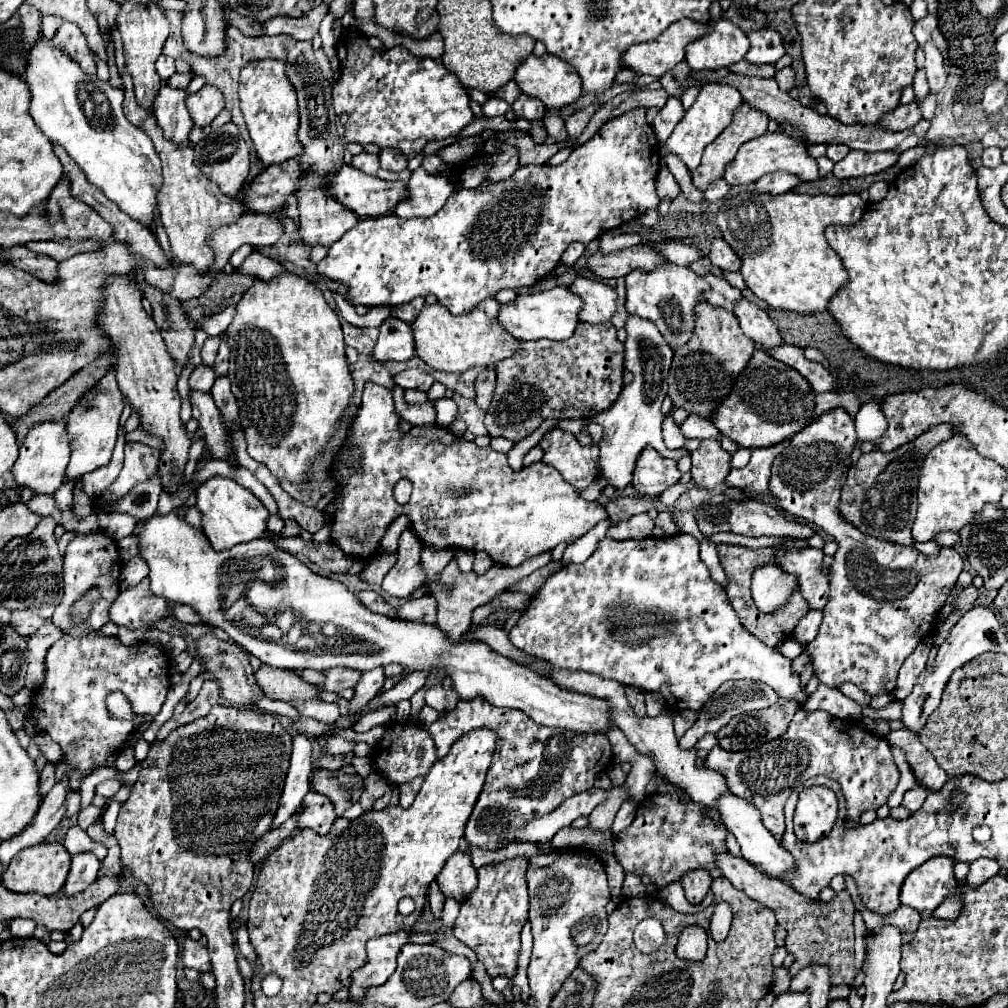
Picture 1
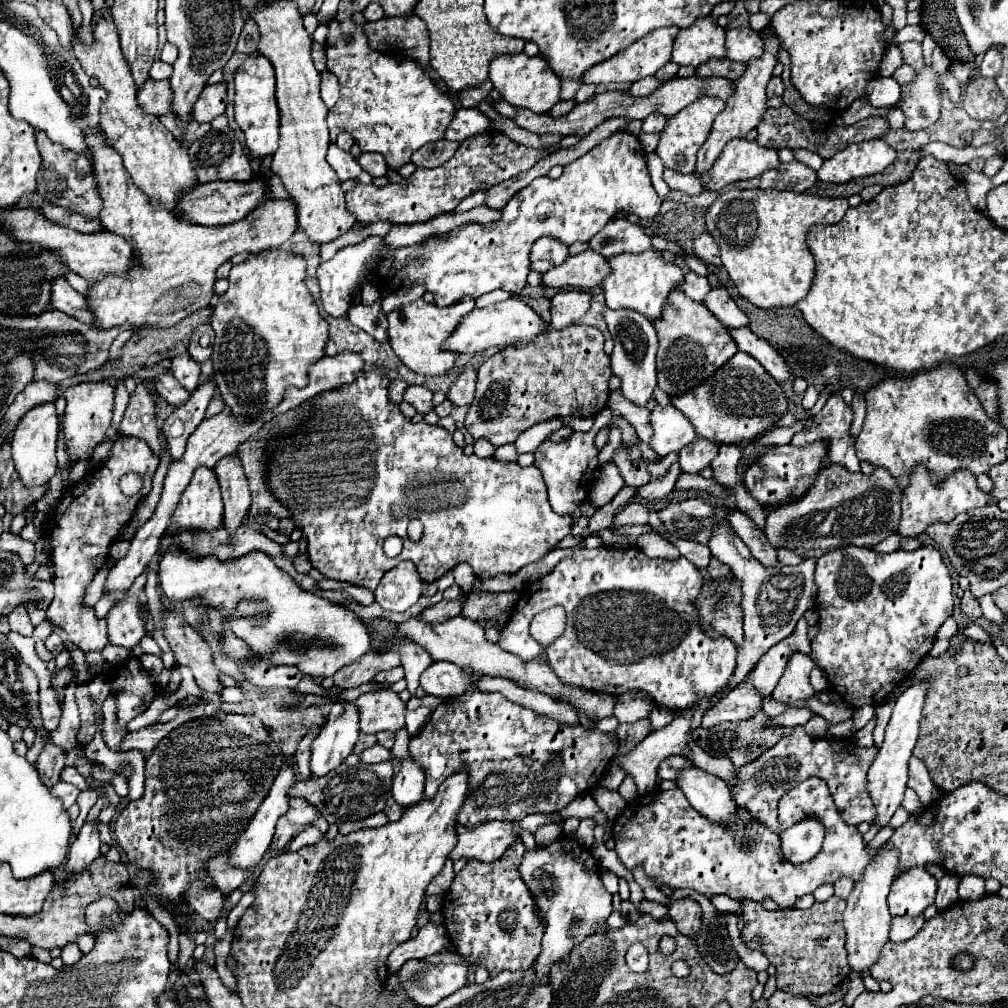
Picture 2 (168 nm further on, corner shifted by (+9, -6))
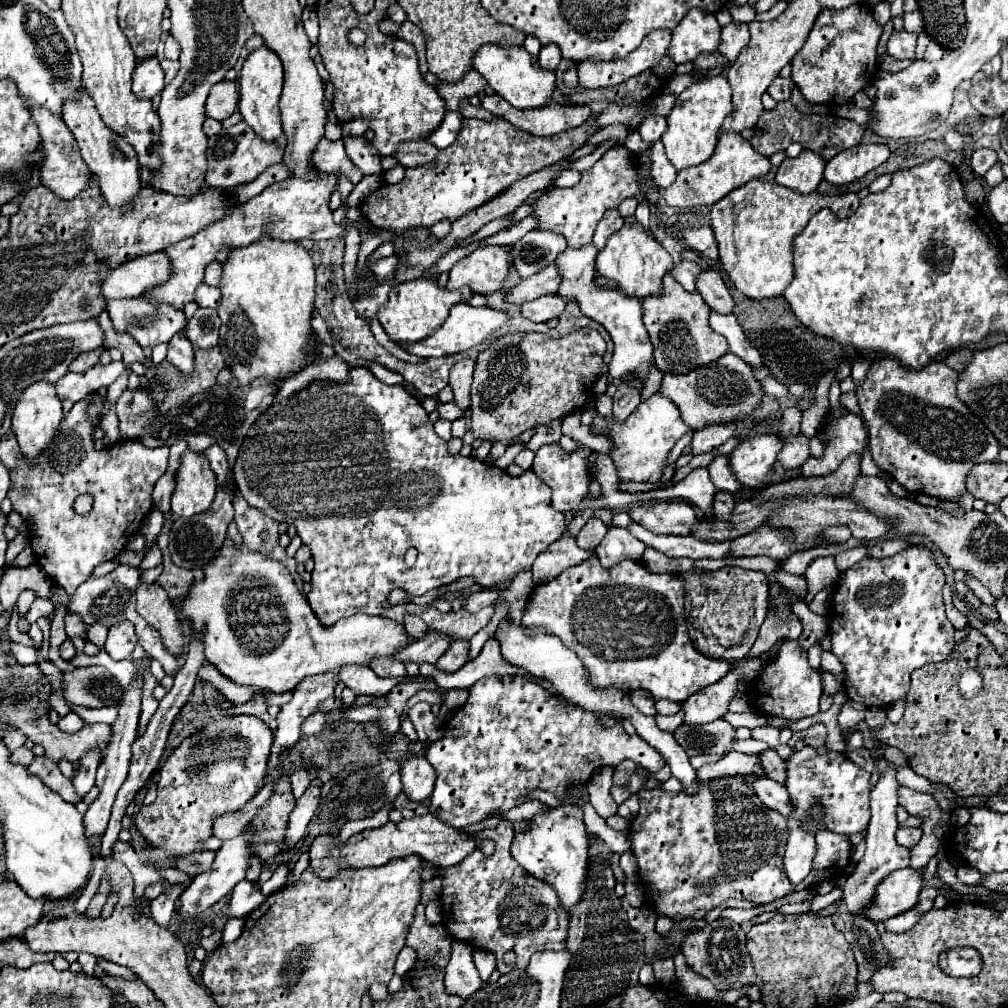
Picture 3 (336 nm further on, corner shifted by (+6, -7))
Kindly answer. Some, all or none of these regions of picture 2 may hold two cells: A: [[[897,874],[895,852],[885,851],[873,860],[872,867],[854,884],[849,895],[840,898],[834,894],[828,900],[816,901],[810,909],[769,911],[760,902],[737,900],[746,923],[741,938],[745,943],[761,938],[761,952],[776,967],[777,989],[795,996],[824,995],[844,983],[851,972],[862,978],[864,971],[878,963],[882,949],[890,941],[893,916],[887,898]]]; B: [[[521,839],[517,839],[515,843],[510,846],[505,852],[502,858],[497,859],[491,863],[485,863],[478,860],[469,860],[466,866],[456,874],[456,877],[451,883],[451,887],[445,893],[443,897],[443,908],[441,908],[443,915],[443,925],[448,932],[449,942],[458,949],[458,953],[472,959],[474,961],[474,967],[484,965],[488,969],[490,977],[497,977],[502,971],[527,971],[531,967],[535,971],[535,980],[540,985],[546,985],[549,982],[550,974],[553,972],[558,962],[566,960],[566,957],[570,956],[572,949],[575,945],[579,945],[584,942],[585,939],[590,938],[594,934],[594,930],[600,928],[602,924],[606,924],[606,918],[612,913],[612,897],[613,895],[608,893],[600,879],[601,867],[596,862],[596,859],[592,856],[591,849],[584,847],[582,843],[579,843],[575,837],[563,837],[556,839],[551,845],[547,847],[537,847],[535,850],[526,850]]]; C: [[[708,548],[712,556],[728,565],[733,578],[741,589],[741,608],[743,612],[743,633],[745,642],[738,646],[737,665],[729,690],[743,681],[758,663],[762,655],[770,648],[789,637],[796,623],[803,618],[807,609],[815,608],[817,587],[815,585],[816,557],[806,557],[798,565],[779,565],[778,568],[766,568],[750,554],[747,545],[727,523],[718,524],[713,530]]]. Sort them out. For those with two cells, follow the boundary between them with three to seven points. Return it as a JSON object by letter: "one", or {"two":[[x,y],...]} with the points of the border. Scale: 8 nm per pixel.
{"A":{"two":[[845,897],[842,914],[845,932],[844,947],[846,962],[851,971]]},"B":{"two":[[526,850],[517,871],[530,893],[542,926],[540,950],[532,966]]},"C":"one"}

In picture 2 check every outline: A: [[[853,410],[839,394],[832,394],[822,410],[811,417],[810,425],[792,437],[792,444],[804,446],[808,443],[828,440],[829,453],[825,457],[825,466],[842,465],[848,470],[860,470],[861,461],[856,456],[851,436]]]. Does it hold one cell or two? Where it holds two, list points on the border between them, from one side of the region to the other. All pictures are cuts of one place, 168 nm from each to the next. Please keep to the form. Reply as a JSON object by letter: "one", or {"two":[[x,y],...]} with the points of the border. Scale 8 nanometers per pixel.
{"A":"one"}

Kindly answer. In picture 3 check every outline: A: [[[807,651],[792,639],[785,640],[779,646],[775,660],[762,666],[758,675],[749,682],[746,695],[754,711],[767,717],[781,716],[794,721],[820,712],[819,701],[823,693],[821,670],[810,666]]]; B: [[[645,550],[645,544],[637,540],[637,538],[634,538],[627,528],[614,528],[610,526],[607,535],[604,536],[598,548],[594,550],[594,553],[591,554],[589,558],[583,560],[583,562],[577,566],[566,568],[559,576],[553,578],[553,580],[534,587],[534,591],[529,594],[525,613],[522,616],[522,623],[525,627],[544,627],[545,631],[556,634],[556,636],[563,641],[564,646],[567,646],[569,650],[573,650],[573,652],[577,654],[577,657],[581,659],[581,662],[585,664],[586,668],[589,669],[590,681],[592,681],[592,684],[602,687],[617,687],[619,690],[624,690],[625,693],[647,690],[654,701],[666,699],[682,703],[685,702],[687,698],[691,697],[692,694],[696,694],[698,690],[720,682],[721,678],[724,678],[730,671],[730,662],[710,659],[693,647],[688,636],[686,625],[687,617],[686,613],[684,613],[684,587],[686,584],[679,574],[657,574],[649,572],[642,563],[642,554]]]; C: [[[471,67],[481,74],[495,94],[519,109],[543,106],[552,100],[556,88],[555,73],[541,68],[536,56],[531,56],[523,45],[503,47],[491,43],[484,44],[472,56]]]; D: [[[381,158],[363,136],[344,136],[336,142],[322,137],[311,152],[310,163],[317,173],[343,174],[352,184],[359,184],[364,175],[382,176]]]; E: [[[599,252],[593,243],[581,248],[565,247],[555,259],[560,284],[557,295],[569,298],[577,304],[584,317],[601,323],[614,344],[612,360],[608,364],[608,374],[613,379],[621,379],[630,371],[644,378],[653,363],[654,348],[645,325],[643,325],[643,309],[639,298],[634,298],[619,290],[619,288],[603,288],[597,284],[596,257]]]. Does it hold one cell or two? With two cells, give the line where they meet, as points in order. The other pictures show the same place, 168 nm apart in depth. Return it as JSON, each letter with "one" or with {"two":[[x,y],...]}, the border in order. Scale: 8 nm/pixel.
{"A":"one","B":{"two":[[594,553],[597,554],[599,560],[605,566],[610,566],[623,559],[641,561]]},"C":"one","D":{"two":[[342,139],[346,156],[364,174]]},"E":"one"}

